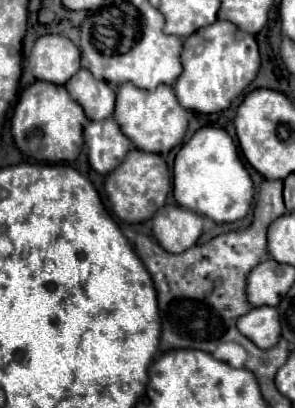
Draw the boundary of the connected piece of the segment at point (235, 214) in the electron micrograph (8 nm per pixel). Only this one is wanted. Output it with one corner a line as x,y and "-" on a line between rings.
202,127
176,153
174,199
180,207
204,215
216,223
232,223
246,217
254,201
254,183
232,137
224,129

